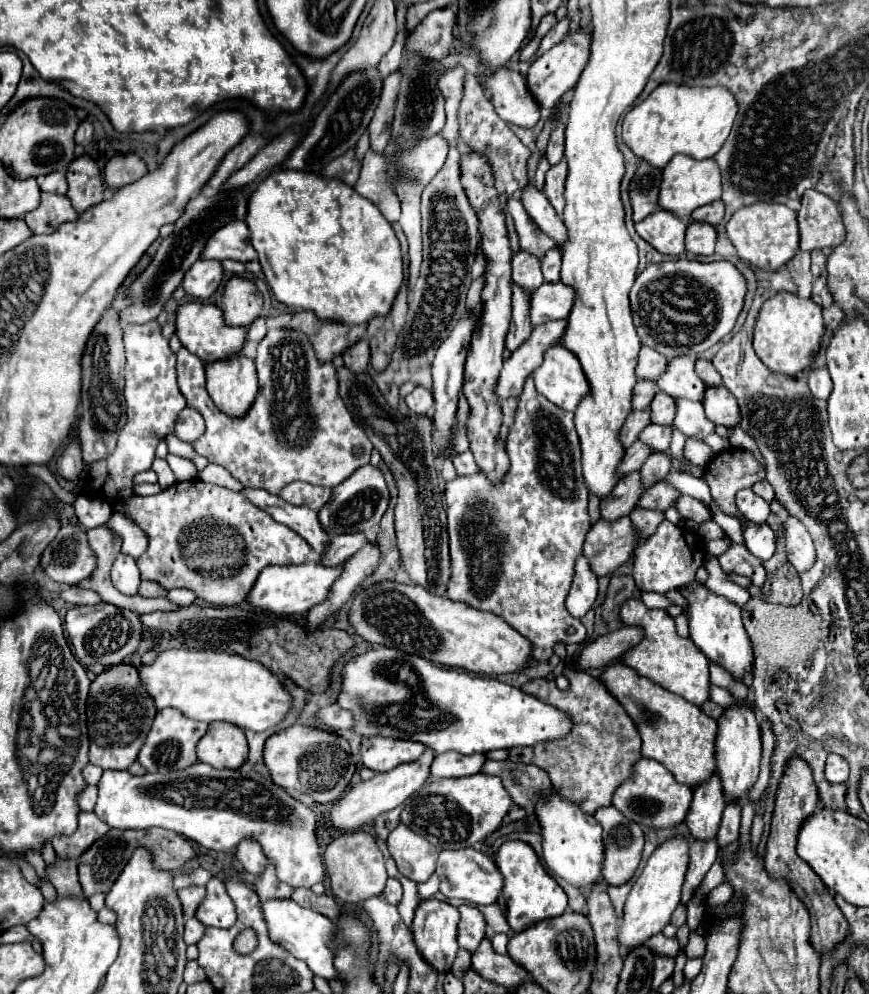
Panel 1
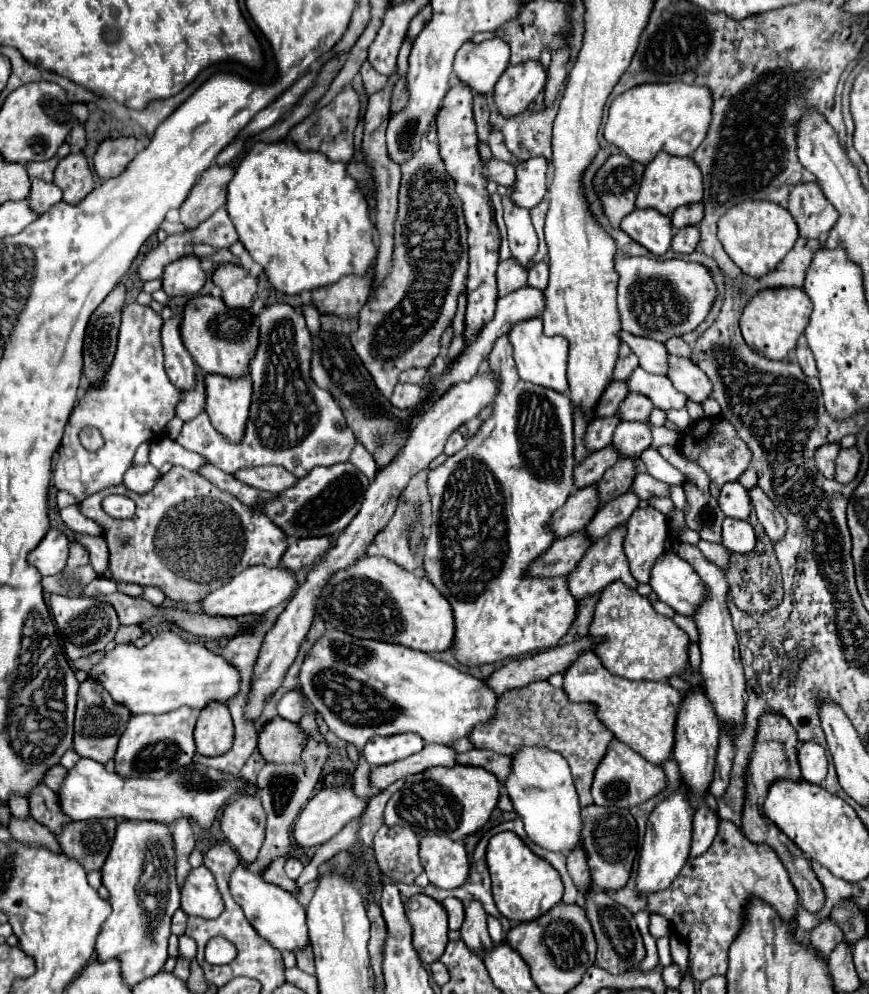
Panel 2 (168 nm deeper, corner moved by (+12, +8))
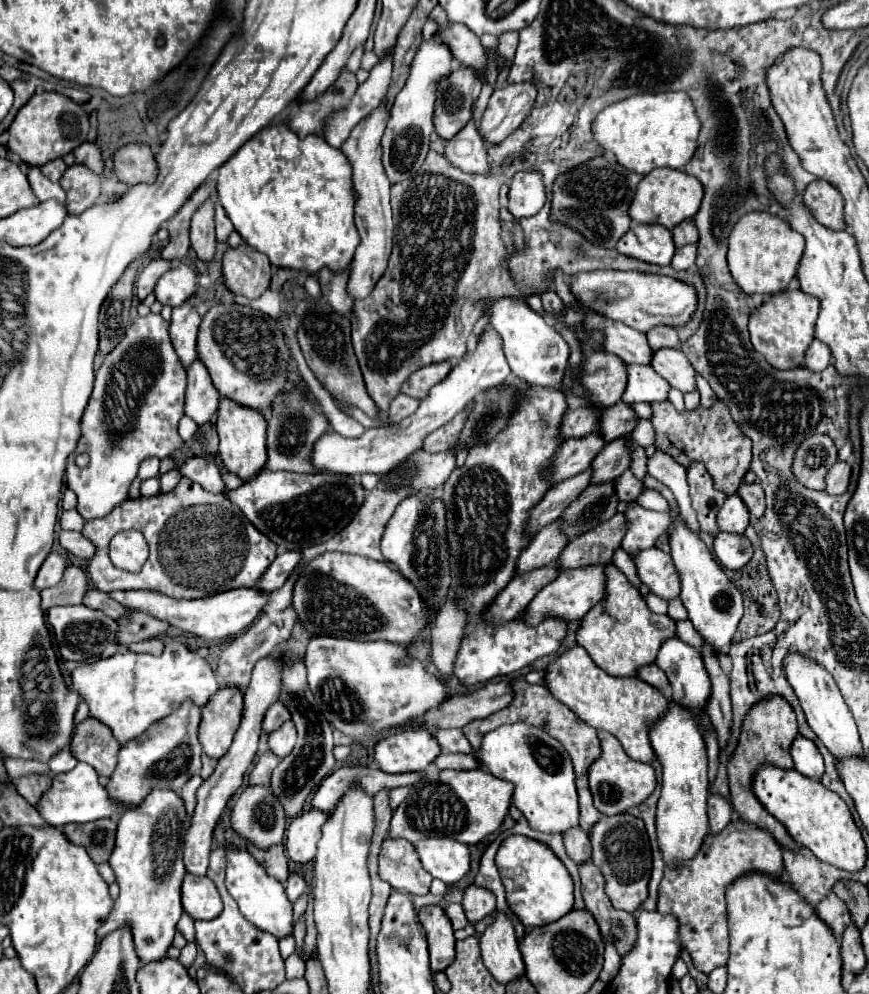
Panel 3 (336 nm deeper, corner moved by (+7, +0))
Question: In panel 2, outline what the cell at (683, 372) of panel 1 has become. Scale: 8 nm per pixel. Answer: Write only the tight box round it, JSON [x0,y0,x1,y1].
[619,331,667,375]

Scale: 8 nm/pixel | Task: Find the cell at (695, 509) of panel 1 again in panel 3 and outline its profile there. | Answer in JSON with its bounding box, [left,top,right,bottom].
[616,469,644,503]

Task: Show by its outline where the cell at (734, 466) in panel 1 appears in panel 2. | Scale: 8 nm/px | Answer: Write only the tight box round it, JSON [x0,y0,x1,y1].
[665,415,751,497]

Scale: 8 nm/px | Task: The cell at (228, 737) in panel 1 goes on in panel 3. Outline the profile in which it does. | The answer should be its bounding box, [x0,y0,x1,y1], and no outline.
[198,687,242,759]

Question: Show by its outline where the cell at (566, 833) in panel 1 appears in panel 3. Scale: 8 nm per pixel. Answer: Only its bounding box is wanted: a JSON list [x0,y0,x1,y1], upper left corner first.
[478,721,578,835]

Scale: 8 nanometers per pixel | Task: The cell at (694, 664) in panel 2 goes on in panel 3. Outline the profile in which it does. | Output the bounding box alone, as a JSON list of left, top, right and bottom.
[676,621,702,653]

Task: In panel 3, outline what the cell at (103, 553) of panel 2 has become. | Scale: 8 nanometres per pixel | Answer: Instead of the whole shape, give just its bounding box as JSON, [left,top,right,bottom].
[60,531,96,561]

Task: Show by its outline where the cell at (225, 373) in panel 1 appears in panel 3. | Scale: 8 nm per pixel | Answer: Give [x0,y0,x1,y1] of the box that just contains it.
[216,397,266,479]

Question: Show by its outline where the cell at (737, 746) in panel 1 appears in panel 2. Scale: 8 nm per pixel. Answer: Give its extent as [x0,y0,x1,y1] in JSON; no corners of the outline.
[677,543,745,727]

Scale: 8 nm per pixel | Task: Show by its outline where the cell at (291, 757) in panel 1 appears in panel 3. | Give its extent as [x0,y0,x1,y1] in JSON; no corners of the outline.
[268,721,296,759]

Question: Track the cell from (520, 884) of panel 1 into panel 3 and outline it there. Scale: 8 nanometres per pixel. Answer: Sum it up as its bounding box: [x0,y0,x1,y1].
[496,835,572,929]

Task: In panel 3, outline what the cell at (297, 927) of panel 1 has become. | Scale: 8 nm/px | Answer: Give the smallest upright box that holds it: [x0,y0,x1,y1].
[226,847,294,941]

